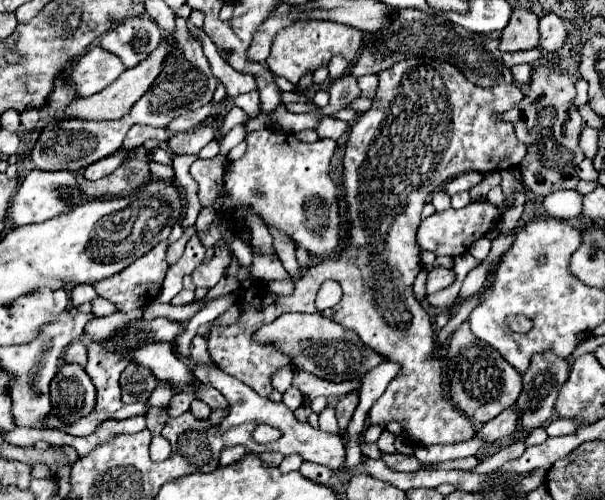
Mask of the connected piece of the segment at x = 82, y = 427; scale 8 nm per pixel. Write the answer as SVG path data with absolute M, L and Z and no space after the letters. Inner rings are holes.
M158 317L158 319L138 319L138 321L130 321L120 333L116 333L112 339L104 339L104 341L90 341L88 343L88 363L86 363L86 373L92 379L92 383L96 385L98 397L96 397L96 409L92 411L92 415L88 415L88 419L80 419L76 421L68 433L72 435L88 435L94 433L102 421L106 421L110 415L114 415L116 411L122 409L122 399L120 399L120 385L118 379L122 375L122 371L128 367L130 363L130 351L138 349L142 345L148 343L174 343L176 337L182 331L182 323L178 321L170 321L166 317Z

